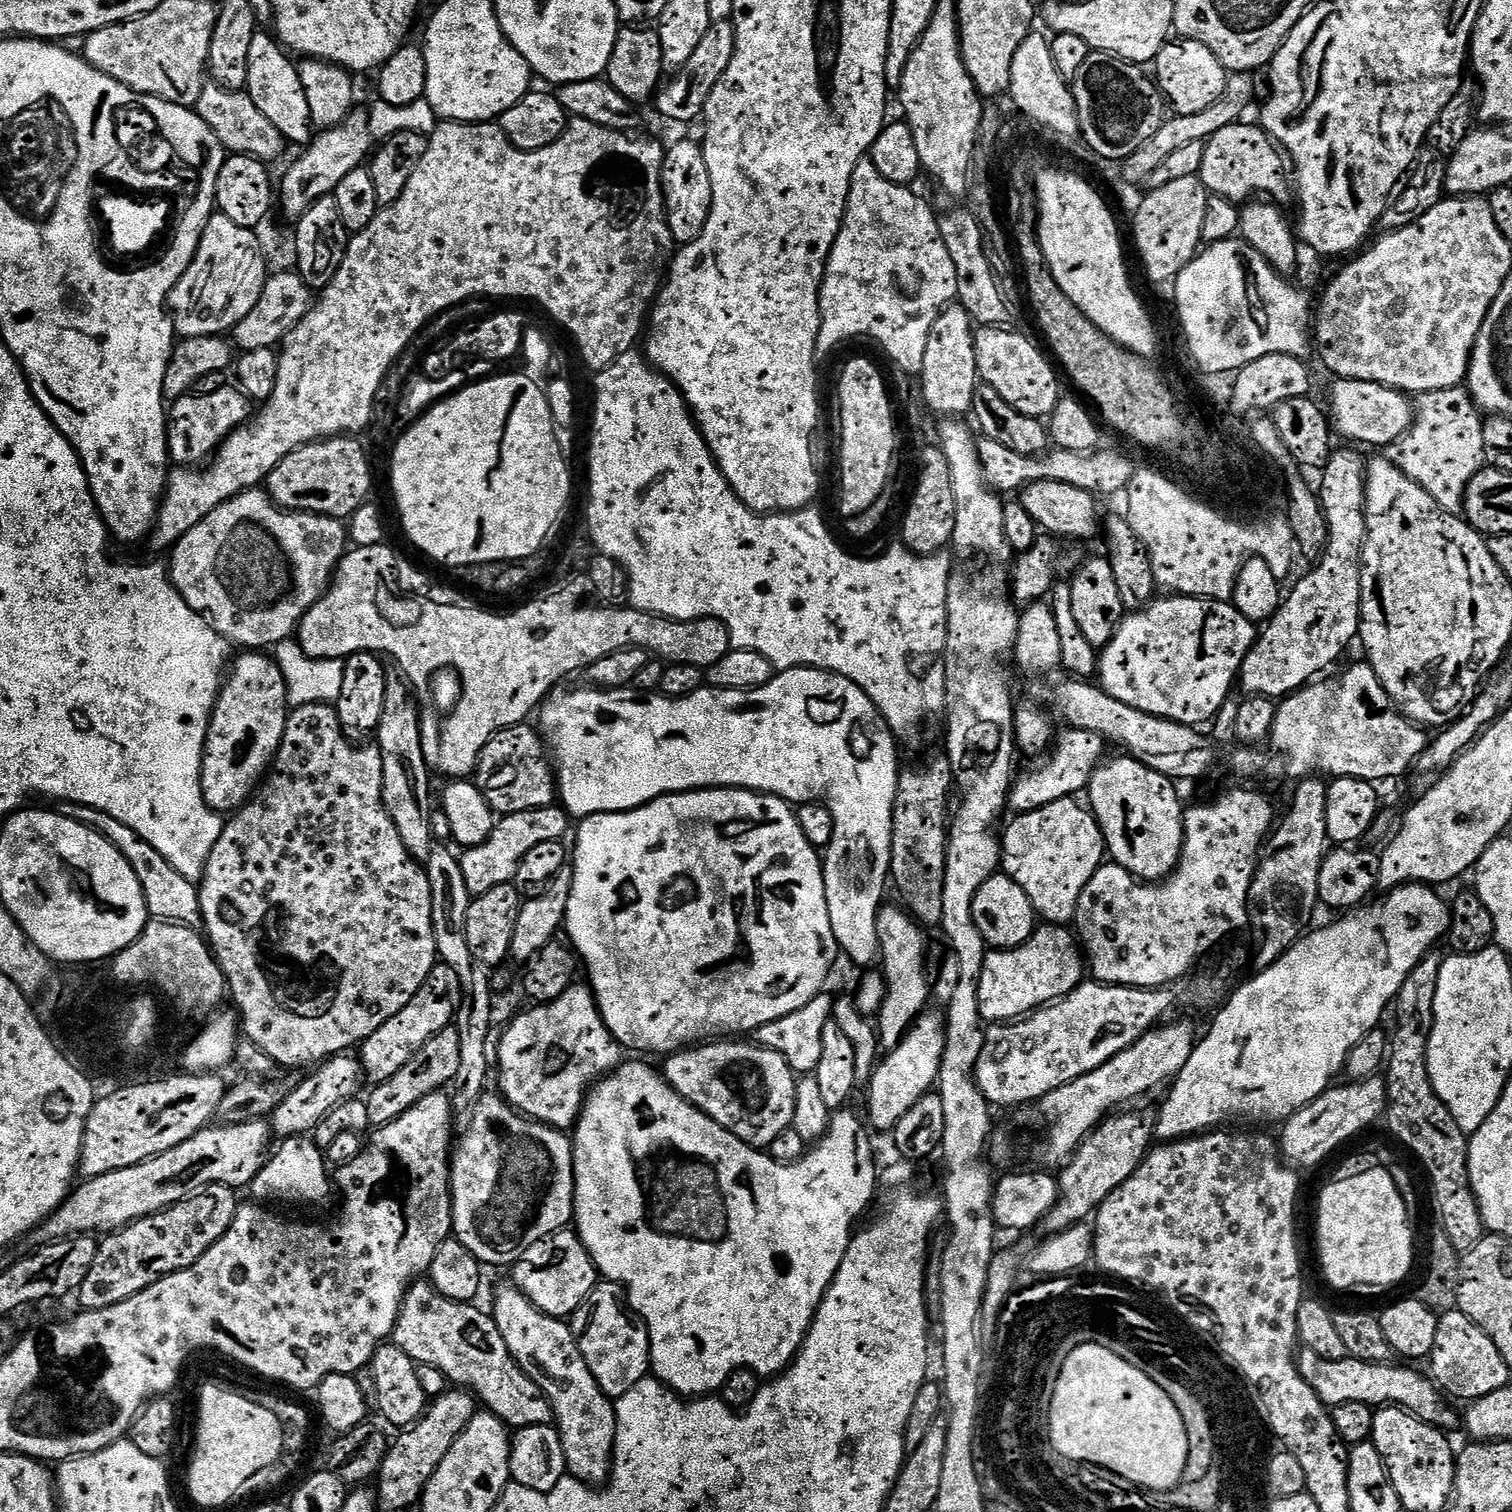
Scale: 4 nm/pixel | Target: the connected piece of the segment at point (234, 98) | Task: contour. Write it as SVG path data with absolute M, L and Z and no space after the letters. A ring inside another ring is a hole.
M211 82L205 83L194 111L203 118L206 126L210 126L210 130L214 130L218 142L222 142L222 146L229 153L255 156L258 160L273 162L286 149L283 134L270 123L266 114L262 114L262 110L258 110L258 106L254 106L247 91L232 92L229 88L219 88Z

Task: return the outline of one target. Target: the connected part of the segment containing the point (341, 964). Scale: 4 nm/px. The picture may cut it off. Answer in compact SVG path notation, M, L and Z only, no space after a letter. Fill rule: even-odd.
M307 704L289 711L280 749L276 751L270 771L252 799L225 823L218 842L214 842L214 850L210 850L198 887L204 919L202 928L217 964L224 971L227 991L236 999L235 1007L242 1017L243 1033L268 1055L273 1065L279 1067L280 1064L284 1068L300 1068L303 1064L316 1066L329 1056L339 1056L363 1044L374 1030L378 1030L378 1026L382 1026L382 1022L394 1018L394 1014L398 1014L398 1010L402 1010L402 1006L422 990L430 970L438 962L431 918L430 882L421 861L415 860L406 846L402 846L398 826L394 826L384 805L380 749L372 742L357 746L349 740L332 704Z

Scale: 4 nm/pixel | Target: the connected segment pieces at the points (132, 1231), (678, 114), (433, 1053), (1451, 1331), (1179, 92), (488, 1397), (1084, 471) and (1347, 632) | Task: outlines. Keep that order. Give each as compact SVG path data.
M211 1184L174 1206L136 1220L117 1232L107 1233L99 1241L94 1266L90 1266L90 1274L86 1274L86 1282L80 1287L79 1307L93 1312L126 1302L126 1298L134 1298L134 1294L146 1290L163 1276L198 1262L198 1258L202 1258L202 1254L230 1230L230 1222L234 1222L238 1207L236 1196L237 1189L225 1184Z
M731 20L712 21L710 30L706 30L706 38L702 38L702 42L698 42L698 50L694 50L694 54L690 54L690 58L680 67L679 72L669 79L672 80L669 84L665 83L655 93L654 105L656 104L657 110L666 119L677 120L680 124L686 123L687 120L699 121L708 101L710 90L716 85L718 78L722 78L722 74L726 74L726 66L730 66L730 58L734 54L735 45L736 31Z
M455 1026L443 1028L438 1034L434 1034L430 1042L426 1042L426 1046L422 1046L422 1050L418 1050L418 1054L414 1054L414 1058L410 1058L410 1062L406 1062L406 1066L402 1066L398 1074L394 1074L394 1078L386 1078L386 1082L371 1089L372 1093L368 1096L368 1120L372 1123L371 1127L377 1129L394 1122L394 1118L406 1114L406 1110L422 1102L426 1094L447 1089L458 1074L458 1062L461 1058L462 1042Z
M1458 1310L1440 1316L1430 1363L1431 1379L1449 1397L1457 1396L1463 1402L1480 1400L1486 1394L1494 1394L1494 1390L1502 1390L1510 1382L1510 1365L1502 1354L1498 1354L1498 1346L1494 1346L1484 1331Z
M1183 38L1173 39L1165 44L1163 50L1156 55L1155 68L1155 83L1163 99L1177 116L1198 114L1198 110L1206 110L1206 106L1214 106L1218 98L1222 97L1222 92L1226 90L1230 75L1228 69L1222 66L1222 62L1218 62L1216 55L1206 50L1206 46L1202 46L1202 42Z
M431 1282L413 1283L404 1296L391 1343L399 1346L417 1364L442 1370L449 1385L471 1392L509 1429L552 1424L552 1403L514 1362L510 1350L506 1350L506 1338L498 1334L498 1326L491 1315L487 1311L479 1312L476 1307L475 1303L459 1304L442 1298Z
M987 438L977 439L976 449L982 466L982 474L986 482L998 494L1004 492L1019 493L1024 485L1034 480L1049 480L1050 482L1066 482L1070 486L1078 486L1092 493L1097 498L1112 496L1115 492L1123 493L1131 482L1134 465L1124 460L1120 452L1075 452L1065 448L1053 447L1035 456L1018 454L1018 450L1009 450L1002 442L994 442Z
M1344 446L1348 448L1340 447L1335 449L1330 459L1324 465L1321 474L1322 480L1320 486L1318 484L1318 495L1321 502L1321 506L1324 509L1325 520L1327 520L1327 532L1328 540L1325 550L1323 551L1318 563L1311 568L1312 569L1304 578L1300 579L1296 586L1291 590L1290 594L1285 595L1285 598L1281 601L1281 605L1276 609L1275 615L1272 619L1267 621L1267 624L1263 627L1263 630L1259 633L1256 639L1256 644L1248 652L1246 658L1243 660L1243 664L1240 667L1240 674L1238 677L1238 686L1245 692L1245 695L1258 695L1266 696L1271 699L1281 699L1287 695L1291 695L1296 692L1297 689L1305 687L1310 681L1313 681L1322 670L1326 669L1332 662L1336 661L1347 648L1351 640L1354 640L1359 635L1360 629L1360 614L1361 614L1361 554L1364 552L1365 542L1365 482L1367 480L1367 465L1365 457L1361 457L1350 446Z

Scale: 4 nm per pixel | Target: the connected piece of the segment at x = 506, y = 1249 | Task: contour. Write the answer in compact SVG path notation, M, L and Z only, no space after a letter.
M485 1094L481 1096L479 1102L470 1109L470 1115L467 1117L468 1125L464 1128L464 1133L459 1133L454 1147L450 1153L450 1191L452 1194L452 1236L474 1258L478 1258L481 1265L488 1264L508 1264L515 1265L516 1261L521 1259L527 1253L531 1244L536 1244L544 1240L547 1236L553 1236L555 1232L565 1231L573 1223L574 1213L572 1203L576 1200L576 1179L572 1173L572 1142L571 1139L561 1129L551 1128L549 1124L541 1124L539 1120L529 1120L527 1116L516 1111L503 1096L499 1094Z

